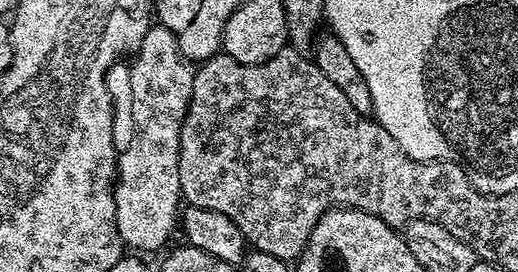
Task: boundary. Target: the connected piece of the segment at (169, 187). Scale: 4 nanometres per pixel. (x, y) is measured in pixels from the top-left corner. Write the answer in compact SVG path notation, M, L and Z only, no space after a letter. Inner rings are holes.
M162 25L150 26L149 32L143 37L143 41L137 46L135 54L132 56L133 68L129 71L129 87L133 90L133 140L120 152L117 161L117 177L113 185L113 196L115 197L115 221L117 228L121 234L121 242L126 248L134 247L134 252L145 253L141 251L157 251L169 239L173 227L179 223L179 208L182 206L181 186L179 185L179 157L181 156L181 122L185 119L185 114L189 108L191 101L191 93L193 92L193 76L195 67L189 59L186 58L184 52L181 51L180 45L177 43L176 36L173 35L171 29Z

